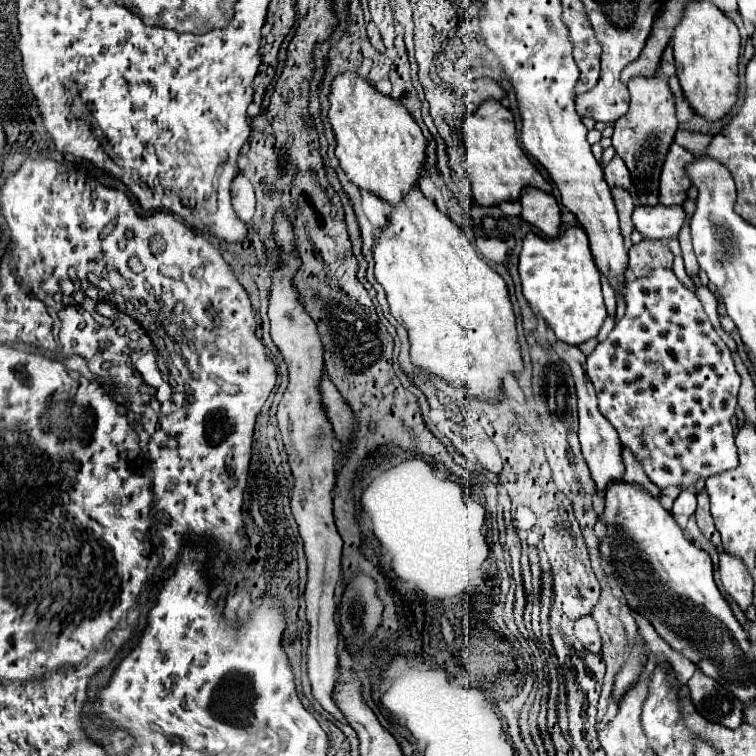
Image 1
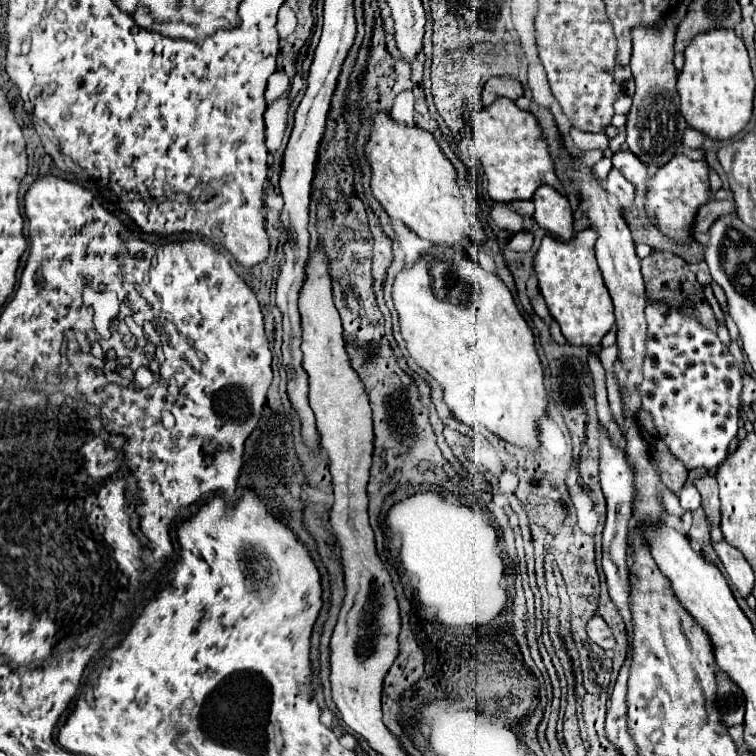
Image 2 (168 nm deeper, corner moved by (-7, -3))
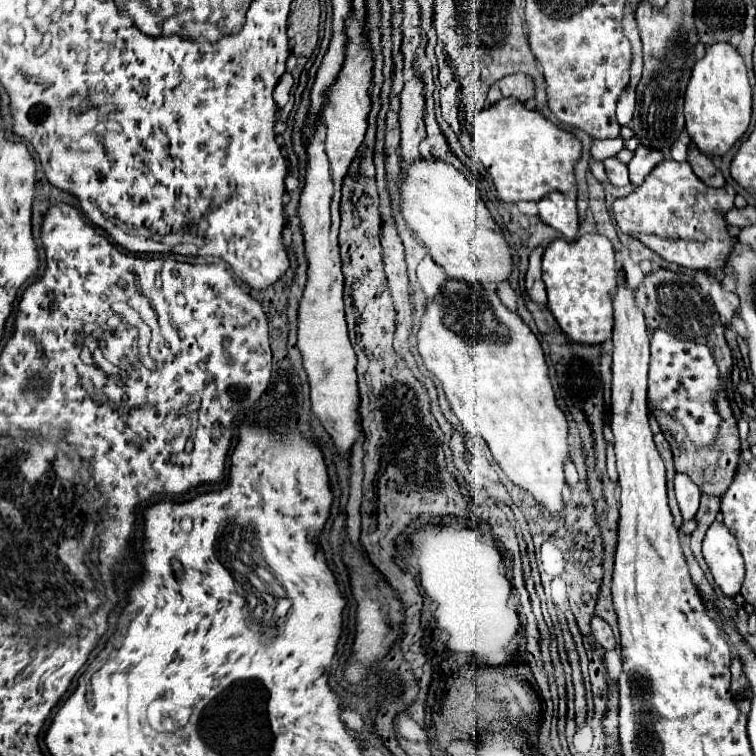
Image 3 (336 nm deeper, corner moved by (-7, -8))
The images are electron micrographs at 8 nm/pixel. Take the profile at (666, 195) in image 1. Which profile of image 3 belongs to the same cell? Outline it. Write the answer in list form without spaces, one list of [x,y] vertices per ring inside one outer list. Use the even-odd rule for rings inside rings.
[[[665,159],[645,177],[641,187],[637,187],[627,197],[615,199],[613,215],[617,227],[623,233],[639,239],[645,247],[655,251],[665,261],[677,263],[685,269],[699,269],[699,271],[707,271],[709,275],[715,275],[725,267],[725,261],[729,259],[729,253],[733,249],[733,237],[729,235],[729,225],[725,223],[725,213],[733,209],[733,199],[735,199],[735,189],[729,183],[725,183],[719,189],[709,187],[693,173],[687,161],[679,163],[675,159]]]

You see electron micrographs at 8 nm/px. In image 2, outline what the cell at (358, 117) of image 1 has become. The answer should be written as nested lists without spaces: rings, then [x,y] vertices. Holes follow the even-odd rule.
[[[379,110],[373,114],[373,130],[371,130],[371,140],[365,144],[365,158],[371,170],[371,192],[383,206],[383,210],[399,218],[403,224],[407,224],[417,236],[433,242],[433,244],[449,244],[455,248],[463,246],[463,238],[471,238],[479,246],[485,240],[485,232],[481,228],[481,222],[475,216],[467,216],[463,212],[463,194],[455,182],[455,168],[451,162],[441,154],[437,140],[433,138],[431,132],[427,132],[421,126],[407,126],[397,120],[393,120],[387,112]]]

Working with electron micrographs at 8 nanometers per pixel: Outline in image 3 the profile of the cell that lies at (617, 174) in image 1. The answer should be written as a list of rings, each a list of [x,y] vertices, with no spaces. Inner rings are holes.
[[[639,145],[635,149],[635,157],[631,159],[631,163],[627,165],[629,167],[629,179],[635,187],[639,187],[643,183],[643,179],[647,177],[647,173],[665,159],[665,153],[659,151],[659,149],[651,149],[651,147],[645,147],[645,145]]]

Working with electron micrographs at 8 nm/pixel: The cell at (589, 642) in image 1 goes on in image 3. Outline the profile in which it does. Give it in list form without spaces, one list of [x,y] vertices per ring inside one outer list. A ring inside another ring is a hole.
[[[593,617],[593,619],[591,619],[591,633],[593,633],[593,637],[603,645],[605,651],[615,649],[613,631],[611,631],[611,627],[609,627],[601,617]]]

